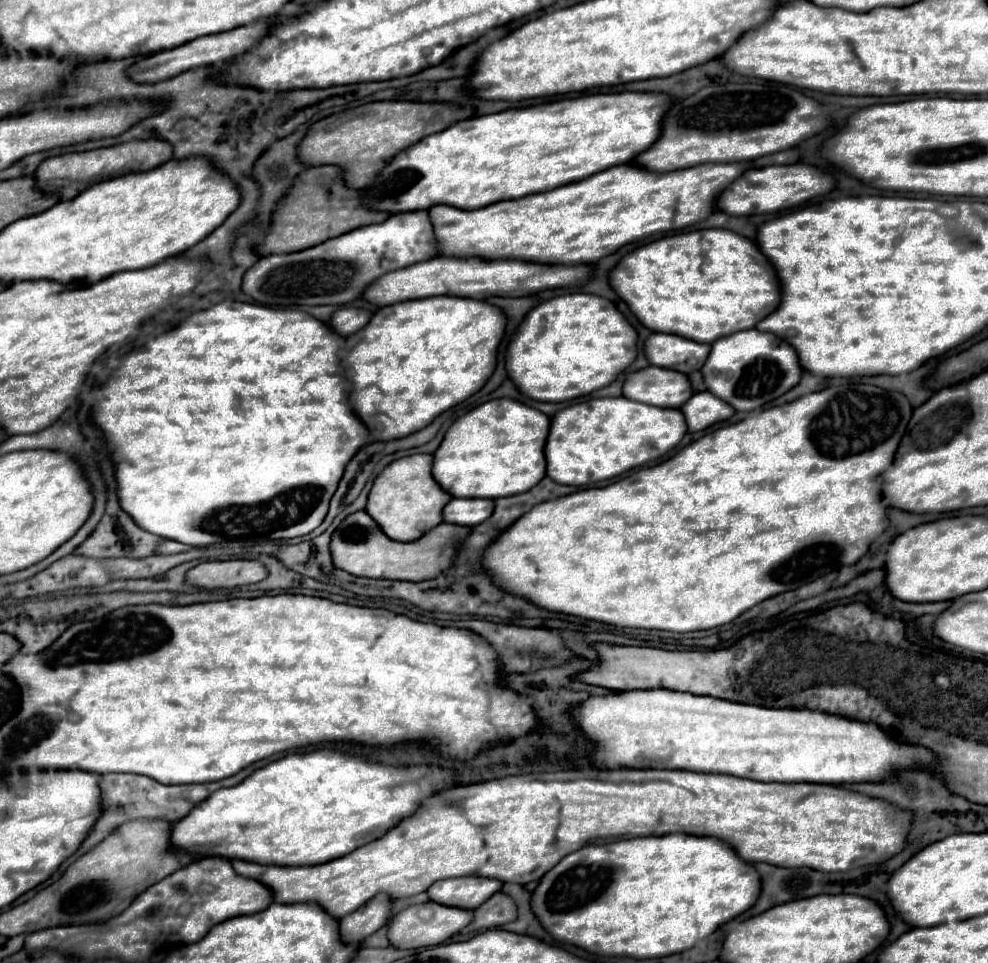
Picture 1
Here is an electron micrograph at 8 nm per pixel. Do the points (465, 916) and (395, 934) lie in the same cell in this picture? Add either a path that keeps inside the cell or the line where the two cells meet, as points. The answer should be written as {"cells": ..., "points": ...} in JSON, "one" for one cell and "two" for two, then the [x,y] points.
{"cells":"one","points":[[436,929]]}

